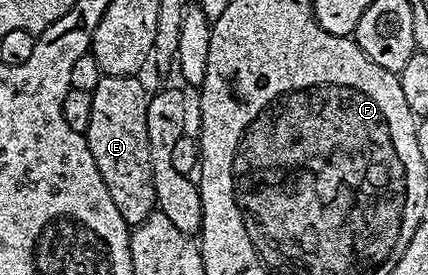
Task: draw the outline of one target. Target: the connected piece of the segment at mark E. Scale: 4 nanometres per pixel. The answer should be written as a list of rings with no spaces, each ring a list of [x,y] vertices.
[[[100,75],[97,86],[92,90],[93,110],[85,133],[87,145],[109,186],[113,206],[121,210],[121,218],[129,226],[136,226],[156,211],[153,190],[153,170],[149,150],[149,130],[147,129],[147,102],[149,88],[134,76]]]

